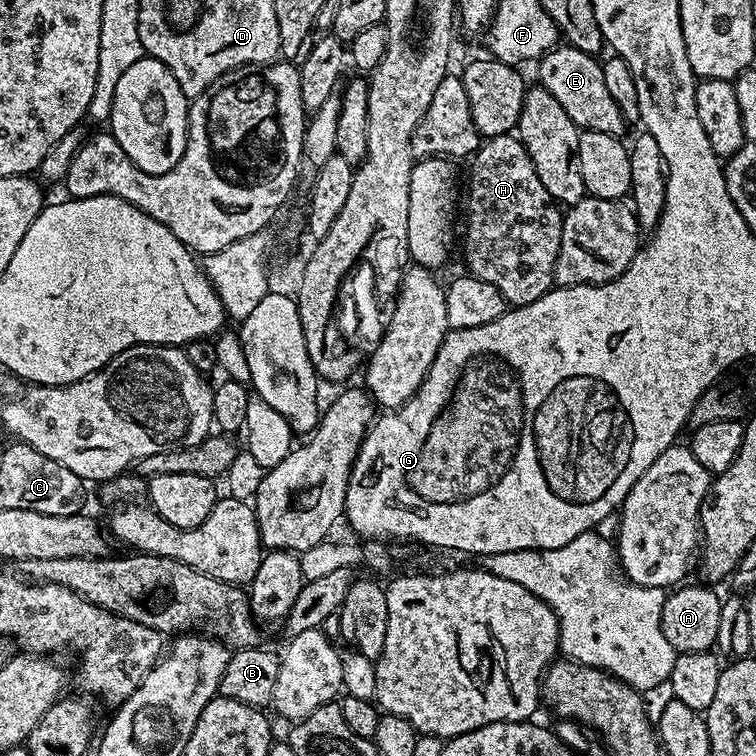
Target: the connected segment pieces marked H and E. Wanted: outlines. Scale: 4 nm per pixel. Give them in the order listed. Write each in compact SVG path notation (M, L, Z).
M519 135L489 136L476 149L471 157L472 169L468 172L468 221L464 224L464 260L468 263L467 271L473 276L482 278L482 282L490 282L490 286L498 286L505 305L519 306L532 304L542 298L553 287L558 262L558 246L562 246L562 215L561 205L552 199L552 195L542 186L542 178L538 178L538 170L534 170L534 162L530 162L530 154L526 154L526 146L522 146Z
M571 46L551 48L538 61L538 67L540 67L539 87L550 90L550 94L554 94L554 98L558 98L562 110L566 110L566 114L570 114L570 118L576 123L577 128L585 132L601 132L602 134L623 137L625 135L624 127L626 127L624 115L618 110L614 98L610 98L610 93L606 91L606 81L602 78L604 70L601 61L599 59L596 61L596 59L597 57L593 53L583 52Z

